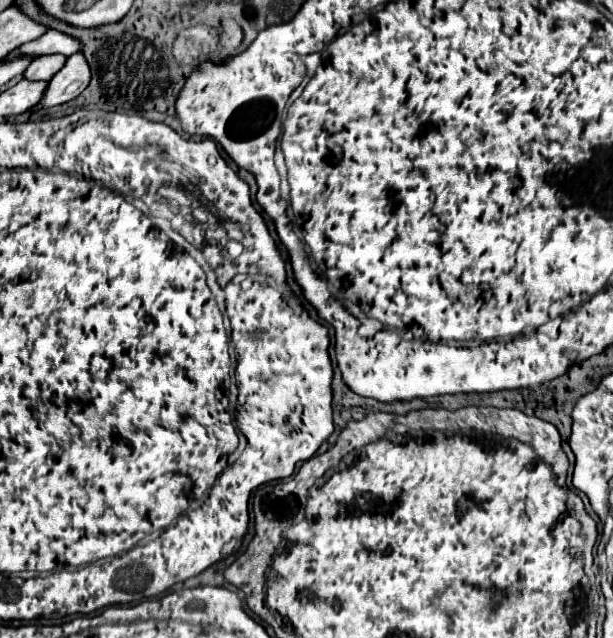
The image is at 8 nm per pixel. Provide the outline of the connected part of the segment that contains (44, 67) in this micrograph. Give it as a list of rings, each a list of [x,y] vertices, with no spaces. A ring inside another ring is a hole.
[[[38,56],[24,72],[28,80],[50,80],[66,62],[66,56]]]

